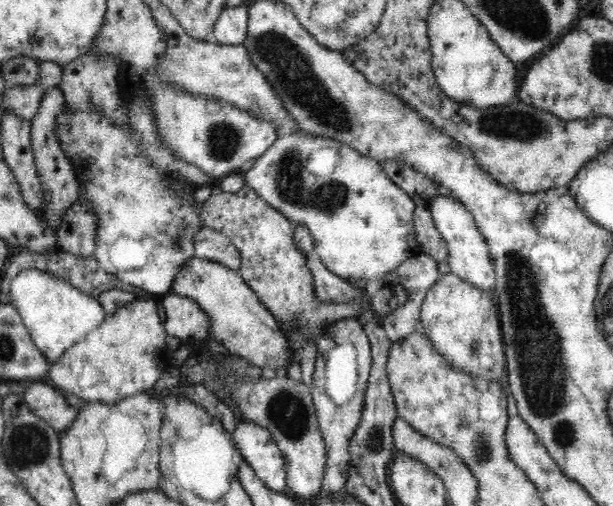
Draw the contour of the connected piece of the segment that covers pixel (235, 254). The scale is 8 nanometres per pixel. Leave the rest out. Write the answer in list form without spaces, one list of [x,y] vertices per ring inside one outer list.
[[[206,227],[194,234],[194,254],[234,271],[240,267],[240,252],[231,239]]]

